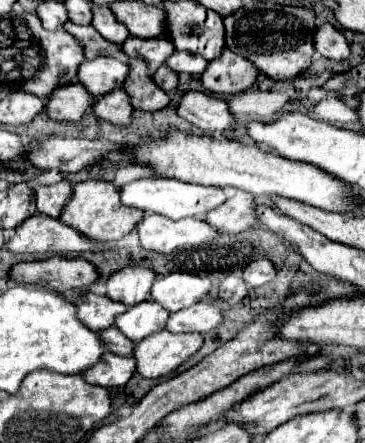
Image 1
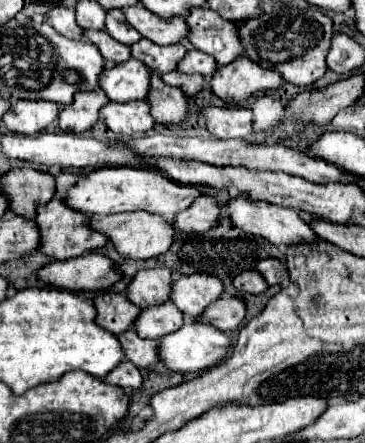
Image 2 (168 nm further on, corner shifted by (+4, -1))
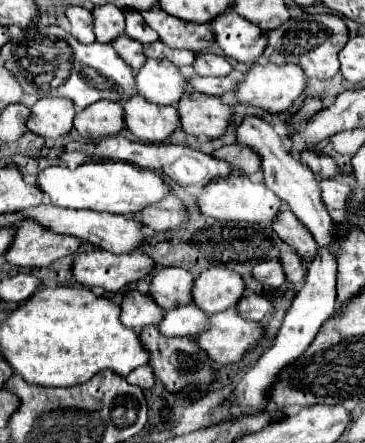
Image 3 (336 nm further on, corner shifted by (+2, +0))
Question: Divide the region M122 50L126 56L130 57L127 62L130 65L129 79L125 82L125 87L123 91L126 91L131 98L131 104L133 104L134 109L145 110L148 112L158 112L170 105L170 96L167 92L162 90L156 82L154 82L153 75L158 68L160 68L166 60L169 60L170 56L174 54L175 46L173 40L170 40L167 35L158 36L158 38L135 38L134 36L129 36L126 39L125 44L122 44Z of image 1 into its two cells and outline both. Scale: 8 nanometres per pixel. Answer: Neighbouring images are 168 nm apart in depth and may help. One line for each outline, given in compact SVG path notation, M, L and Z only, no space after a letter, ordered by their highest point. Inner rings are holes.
M166 34L149 39L135 38L131 35L121 46L126 56L146 60L151 75L154 75L175 51L173 40Z
M130 58L127 63L130 65L130 73L123 91L130 96L134 109L153 113L168 108L171 101L170 96L156 85L146 60Z

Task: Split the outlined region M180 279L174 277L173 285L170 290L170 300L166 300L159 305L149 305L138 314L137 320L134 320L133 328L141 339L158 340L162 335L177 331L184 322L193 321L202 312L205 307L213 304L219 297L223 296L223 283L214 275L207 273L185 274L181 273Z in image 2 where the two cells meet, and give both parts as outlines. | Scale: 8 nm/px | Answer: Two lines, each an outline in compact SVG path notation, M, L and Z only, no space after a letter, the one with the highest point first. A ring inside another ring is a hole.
M207 273L185 274L174 277L170 290L171 304L176 305L188 321L193 321L205 307L223 296L223 283Z
M166 300L142 309L137 320L134 320L133 328L141 339L158 340L162 335L180 329L186 321L185 315L176 305Z

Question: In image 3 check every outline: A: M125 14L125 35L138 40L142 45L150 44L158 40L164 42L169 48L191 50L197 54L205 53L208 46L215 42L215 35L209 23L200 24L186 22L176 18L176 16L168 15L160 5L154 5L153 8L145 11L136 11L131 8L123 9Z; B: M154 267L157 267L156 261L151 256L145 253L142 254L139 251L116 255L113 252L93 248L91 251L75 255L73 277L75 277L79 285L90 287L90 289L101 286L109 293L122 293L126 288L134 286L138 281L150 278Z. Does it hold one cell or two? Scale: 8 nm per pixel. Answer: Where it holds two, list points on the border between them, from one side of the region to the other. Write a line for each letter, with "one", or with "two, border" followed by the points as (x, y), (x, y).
A: two, border (141, 11), (143, 20), (156, 33), (159, 39)
B: one

